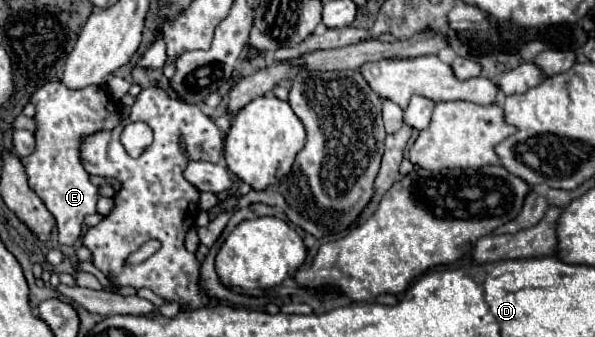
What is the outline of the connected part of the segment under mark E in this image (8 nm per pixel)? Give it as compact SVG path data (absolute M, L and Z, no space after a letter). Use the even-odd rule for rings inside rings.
M55 77L47 81L37 93L33 93L31 103L39 109L35 121L39 129L35 131L37 149L29 157L23 157L21 163L25 167L29 187L37 193L37 197L45 203L51 215L57 221L59 243L61 245L75 245L81 237L83 219L87 215L97 213L99 201L99 187L91 183L89 173L81 161L81 145L89 135L97 131L111 131L121 123L121 113L117 105L107 97L103 87L89 87L89 89L65 89L61 81Z

